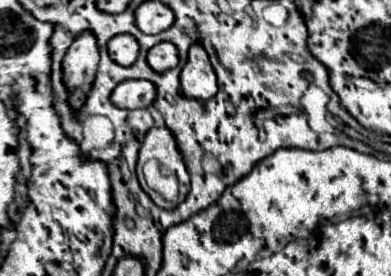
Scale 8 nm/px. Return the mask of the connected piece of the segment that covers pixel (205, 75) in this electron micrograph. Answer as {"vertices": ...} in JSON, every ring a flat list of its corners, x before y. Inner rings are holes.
{"vertices":[[196,42,190,48,188,62,180,72,180,90,194,100,208,100,218,92,216,74,206,50]]}

